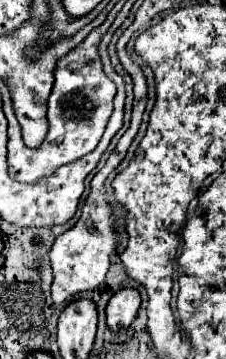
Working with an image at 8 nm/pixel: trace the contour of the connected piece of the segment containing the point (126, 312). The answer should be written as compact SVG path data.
M120 289L116 291L106 307L106 321L108 327L118 333L118 331L126 331L130 327L130 323L134 321L136 313L140 307L140 293L136 289Z

